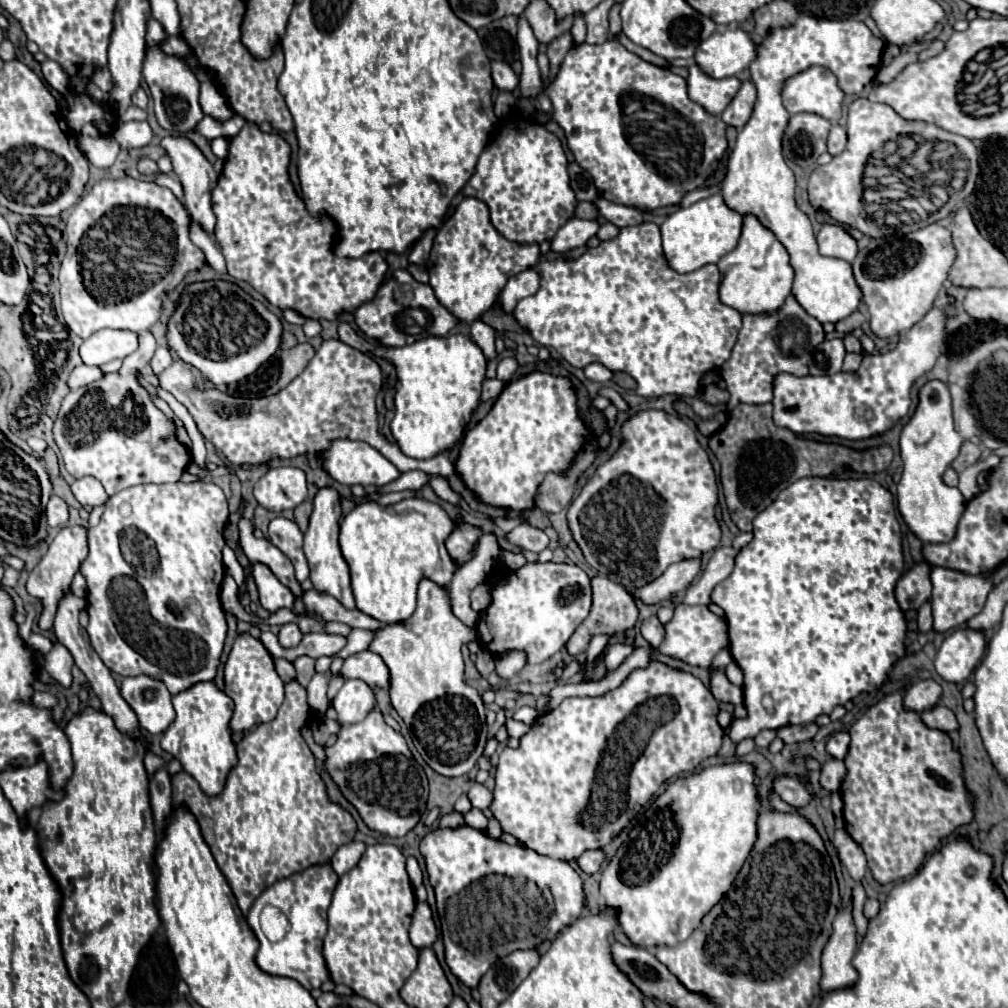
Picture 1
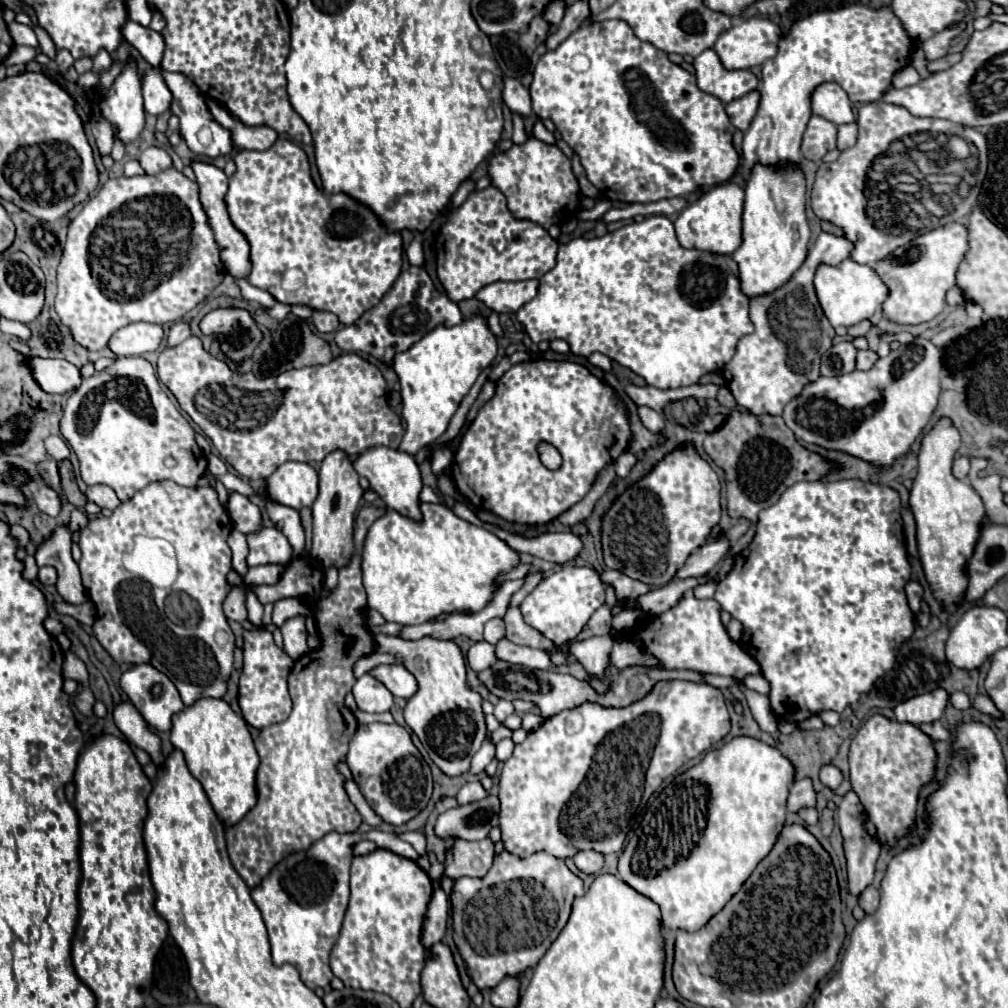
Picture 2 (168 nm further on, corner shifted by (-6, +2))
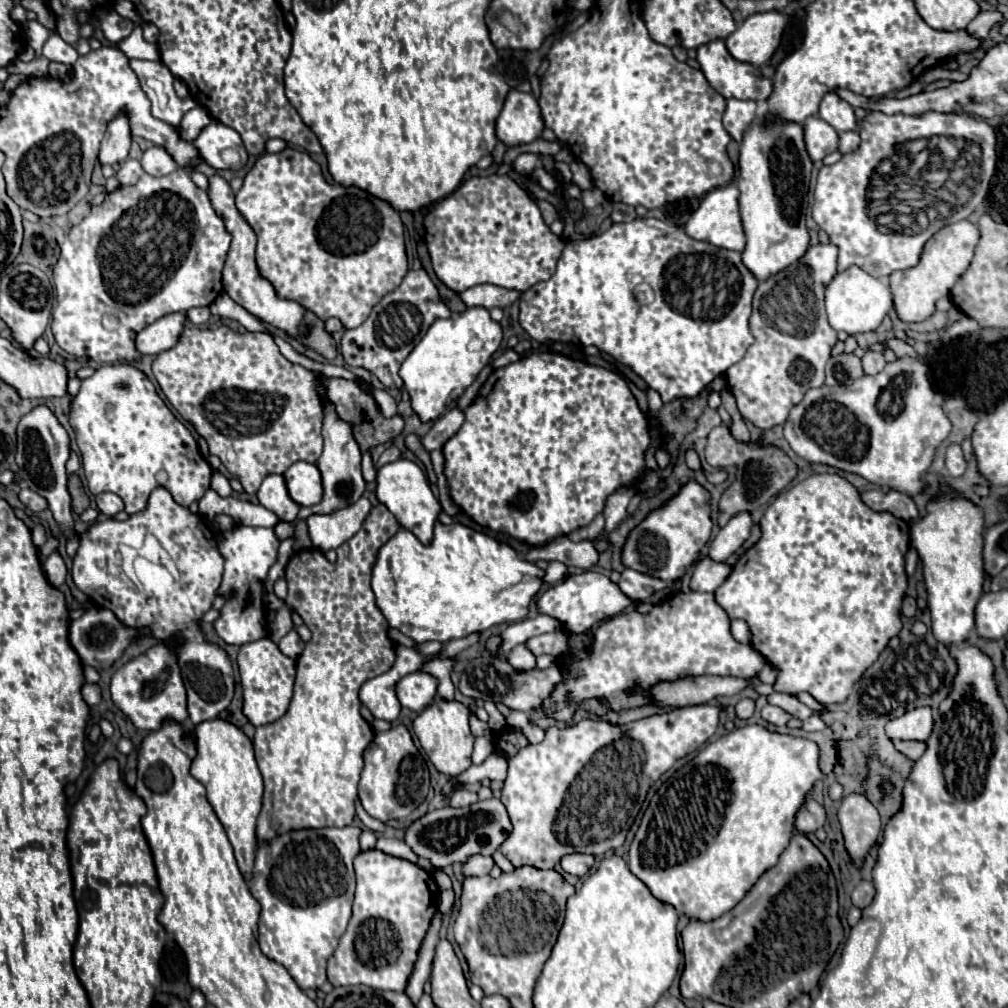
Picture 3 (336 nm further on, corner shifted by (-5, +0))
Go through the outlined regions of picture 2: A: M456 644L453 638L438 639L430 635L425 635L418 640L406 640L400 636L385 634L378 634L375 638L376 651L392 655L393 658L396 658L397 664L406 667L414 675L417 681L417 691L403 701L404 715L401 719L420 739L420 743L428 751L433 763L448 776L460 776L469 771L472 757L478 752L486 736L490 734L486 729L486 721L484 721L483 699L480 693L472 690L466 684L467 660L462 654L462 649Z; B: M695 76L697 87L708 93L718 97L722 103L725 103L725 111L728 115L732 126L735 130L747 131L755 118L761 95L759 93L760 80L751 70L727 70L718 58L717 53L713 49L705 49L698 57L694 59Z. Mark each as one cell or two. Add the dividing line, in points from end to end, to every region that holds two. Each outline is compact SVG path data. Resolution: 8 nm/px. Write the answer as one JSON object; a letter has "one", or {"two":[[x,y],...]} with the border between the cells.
{"A":"one","B":{"two":[[757,89],[749,90],[725,104]]}}

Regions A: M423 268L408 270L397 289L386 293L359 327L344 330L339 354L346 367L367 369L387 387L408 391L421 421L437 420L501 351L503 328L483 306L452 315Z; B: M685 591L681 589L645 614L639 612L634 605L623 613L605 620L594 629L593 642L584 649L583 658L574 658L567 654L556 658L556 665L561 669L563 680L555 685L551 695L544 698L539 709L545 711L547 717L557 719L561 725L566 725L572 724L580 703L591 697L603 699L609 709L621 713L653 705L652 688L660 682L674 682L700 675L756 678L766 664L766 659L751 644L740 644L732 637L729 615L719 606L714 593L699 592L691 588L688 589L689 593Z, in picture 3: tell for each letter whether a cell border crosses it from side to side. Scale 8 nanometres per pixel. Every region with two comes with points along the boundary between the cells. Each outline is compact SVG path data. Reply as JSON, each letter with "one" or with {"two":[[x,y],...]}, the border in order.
{"A":{"two":[[452,315],[446,318],[437,318],[402,361],[398,374],[404,387]]},"B":"one"}

